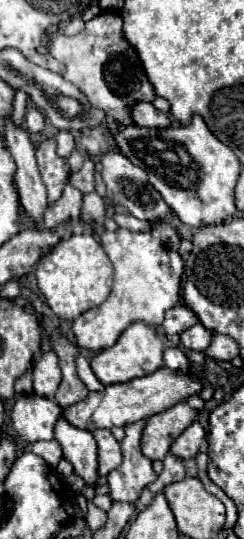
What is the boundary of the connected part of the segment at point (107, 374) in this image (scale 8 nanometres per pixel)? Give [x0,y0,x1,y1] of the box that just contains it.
[92,322,164,386]

